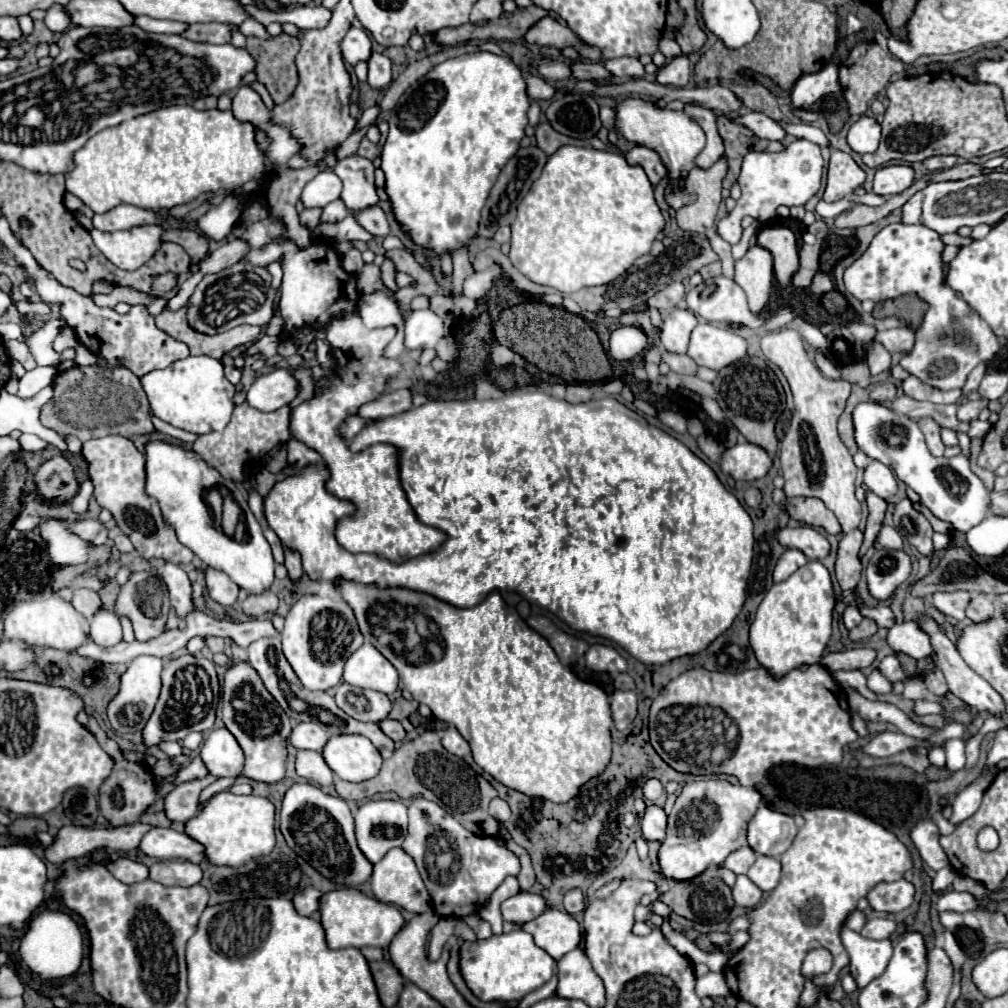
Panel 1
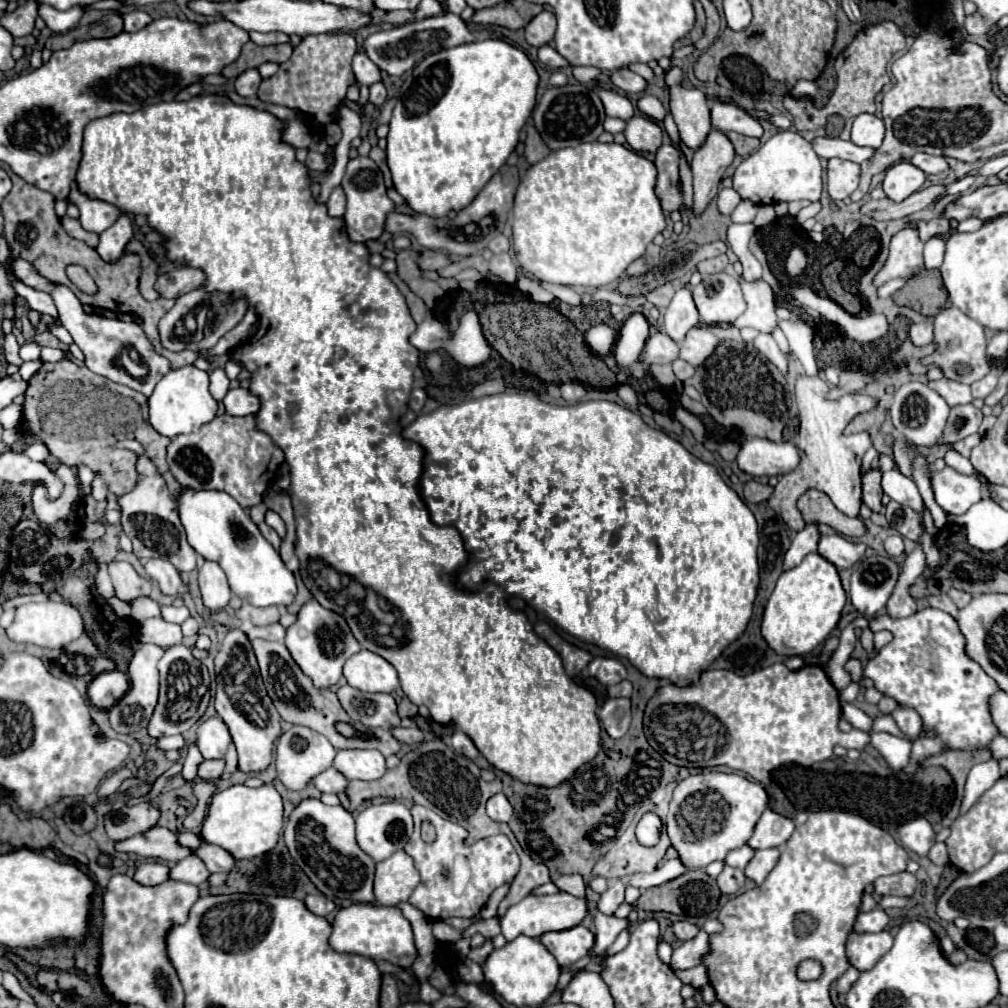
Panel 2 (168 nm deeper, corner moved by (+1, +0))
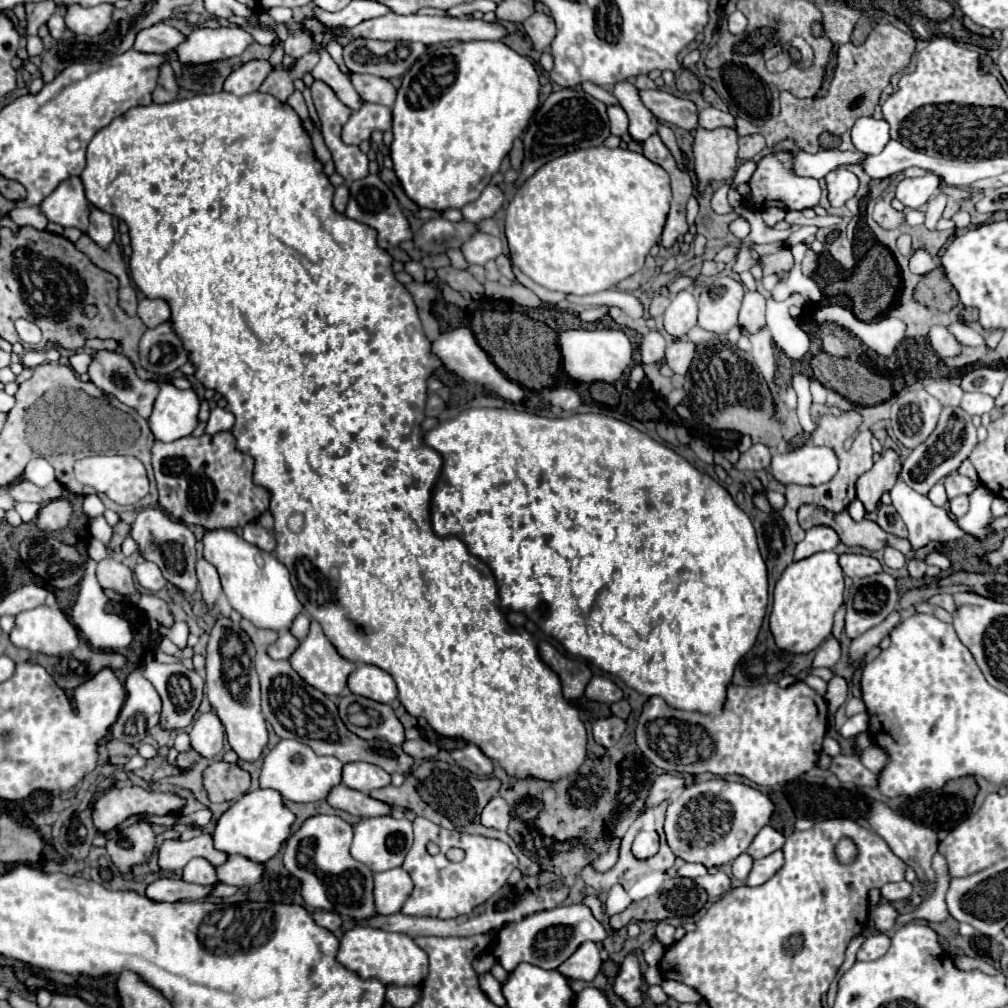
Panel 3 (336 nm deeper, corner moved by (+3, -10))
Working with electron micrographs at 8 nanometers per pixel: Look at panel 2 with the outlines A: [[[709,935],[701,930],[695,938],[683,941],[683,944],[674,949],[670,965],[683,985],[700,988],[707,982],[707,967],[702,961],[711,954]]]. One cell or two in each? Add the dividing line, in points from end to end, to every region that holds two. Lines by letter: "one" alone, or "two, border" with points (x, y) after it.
A: two, border (701, 963), (693, 967), (674, 970)

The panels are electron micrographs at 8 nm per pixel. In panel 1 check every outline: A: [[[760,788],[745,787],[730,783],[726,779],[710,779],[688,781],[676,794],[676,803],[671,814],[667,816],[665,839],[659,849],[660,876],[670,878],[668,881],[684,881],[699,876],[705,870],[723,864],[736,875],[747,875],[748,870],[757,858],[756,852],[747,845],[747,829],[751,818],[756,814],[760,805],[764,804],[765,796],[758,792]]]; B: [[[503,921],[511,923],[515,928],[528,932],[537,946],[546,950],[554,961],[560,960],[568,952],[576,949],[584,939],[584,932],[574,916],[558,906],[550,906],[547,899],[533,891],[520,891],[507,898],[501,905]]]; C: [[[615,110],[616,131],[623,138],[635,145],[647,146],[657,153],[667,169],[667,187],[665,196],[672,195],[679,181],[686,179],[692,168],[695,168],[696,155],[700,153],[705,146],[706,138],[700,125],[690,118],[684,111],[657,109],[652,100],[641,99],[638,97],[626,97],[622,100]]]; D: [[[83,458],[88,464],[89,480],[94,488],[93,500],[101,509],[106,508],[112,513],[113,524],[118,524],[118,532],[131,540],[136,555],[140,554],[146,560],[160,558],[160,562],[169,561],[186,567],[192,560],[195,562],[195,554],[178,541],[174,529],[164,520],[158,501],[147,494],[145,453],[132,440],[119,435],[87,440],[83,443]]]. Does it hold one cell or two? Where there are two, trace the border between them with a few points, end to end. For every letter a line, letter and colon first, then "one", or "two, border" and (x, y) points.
A: two, border (747, 845), (732, 851), (723, 863)
B: two, border (549, 905), (541, 914), (525, 922), (520, 927)
C: one
D: one

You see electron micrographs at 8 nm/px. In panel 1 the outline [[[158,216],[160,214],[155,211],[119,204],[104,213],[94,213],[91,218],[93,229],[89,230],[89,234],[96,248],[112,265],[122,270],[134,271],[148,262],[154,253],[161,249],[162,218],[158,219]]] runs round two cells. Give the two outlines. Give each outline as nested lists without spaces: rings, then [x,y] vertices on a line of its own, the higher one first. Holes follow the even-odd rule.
[[[119,204],[104,213],[94,213],[91,222],[93,229],[103,232],[116,232],[117,230],[128,230],[128,228],[142,226],[143,224],[159,225],[162,218],[158,219],[158,216],[160,214],[155,211],[143,210],[128,204]]]
[[[143,224],[116,232],[91,229],[89,234],[96,248],[112,265],[122,270],[134,271],[161,249],[163,230],[160,224]]]

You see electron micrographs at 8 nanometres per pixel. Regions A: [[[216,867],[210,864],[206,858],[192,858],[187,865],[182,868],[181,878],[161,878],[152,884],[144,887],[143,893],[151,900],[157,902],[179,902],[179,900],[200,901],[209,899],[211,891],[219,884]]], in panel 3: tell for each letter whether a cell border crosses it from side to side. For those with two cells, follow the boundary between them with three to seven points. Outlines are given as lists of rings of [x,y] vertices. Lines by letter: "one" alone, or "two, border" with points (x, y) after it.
A: two, border (181, 879), (200, 884), (217, 881)

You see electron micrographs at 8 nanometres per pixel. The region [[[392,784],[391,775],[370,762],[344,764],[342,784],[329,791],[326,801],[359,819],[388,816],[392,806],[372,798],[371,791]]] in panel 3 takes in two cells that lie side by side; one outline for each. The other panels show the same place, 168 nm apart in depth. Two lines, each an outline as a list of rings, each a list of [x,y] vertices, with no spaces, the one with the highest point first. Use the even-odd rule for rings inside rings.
[[[352,762],[343,766],[342,784],[368,794],[375,789],[389,786],[389,784],[392,784],[392,779],[388,772],[375,766],[375,764]]]
[[[345,784],[333,787],[332,791],[329,791],[326,801],[331,807],[344,810],[359,819],[388,816],[392,810],[392,806],[372,798],[370,793],[364,794],[364,792],[353,790]]]

